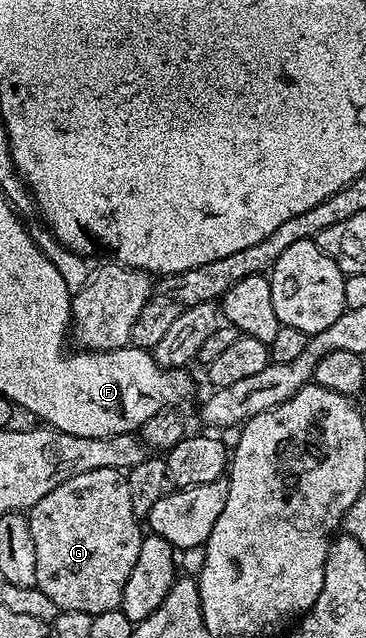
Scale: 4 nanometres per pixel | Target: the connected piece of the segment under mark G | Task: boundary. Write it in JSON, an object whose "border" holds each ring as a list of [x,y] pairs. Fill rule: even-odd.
{"border":[[[120,470],[85,471],[85,475],[65,479],[65,483],[53,487],[45,499],[29,510],[27,522],[33,535],[33,547],[37,547],[35,588],[45,591],[60,611],[85,611],[96,617],[119,608],[121,595],[125,595],[125,583],[129,583],[129,574],[137,564],[145,536],[140,518],[133,511],[133,499],[129,499],[129,483]]]}

